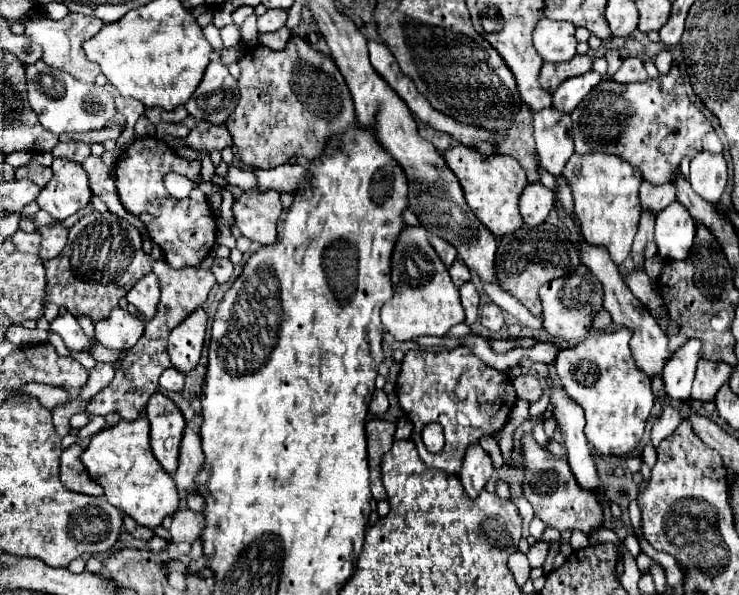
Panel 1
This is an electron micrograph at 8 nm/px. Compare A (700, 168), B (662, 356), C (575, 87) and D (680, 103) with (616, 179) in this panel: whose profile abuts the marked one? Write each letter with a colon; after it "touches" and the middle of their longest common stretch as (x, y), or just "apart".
A: apart
B: touches (603, 248)
C: apart
D: touches (617, 156)

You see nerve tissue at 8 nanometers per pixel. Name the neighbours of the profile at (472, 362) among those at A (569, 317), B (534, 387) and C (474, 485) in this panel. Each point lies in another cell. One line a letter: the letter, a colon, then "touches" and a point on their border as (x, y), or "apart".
A: apart
B: touches (514, 388)
C: touches (464, 454)

